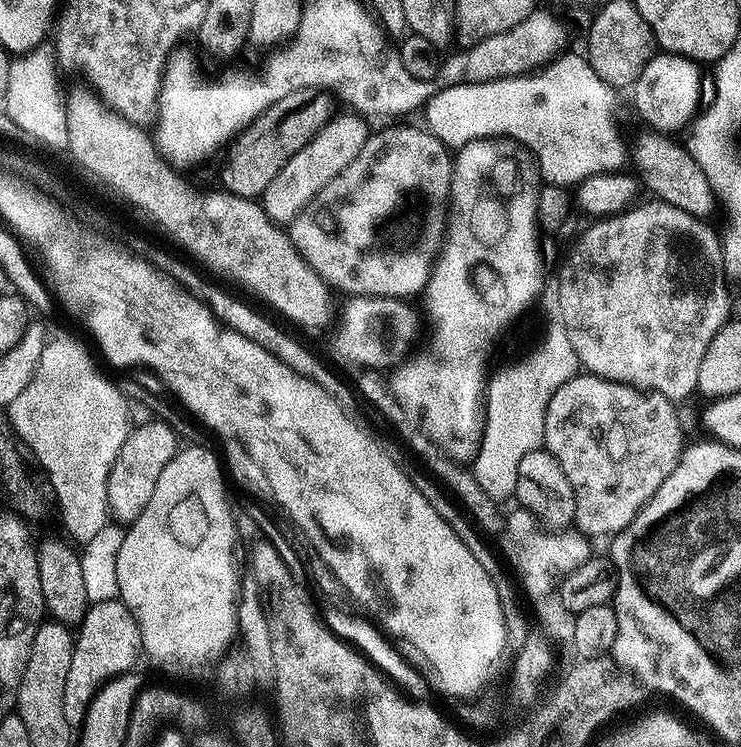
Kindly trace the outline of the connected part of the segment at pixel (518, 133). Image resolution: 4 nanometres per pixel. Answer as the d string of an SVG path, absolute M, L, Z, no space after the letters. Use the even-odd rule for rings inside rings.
M566 55L556 56L551 63L529 75L506 77L481 84L441 87L422 112L427 131L452 150L465 148L475 140L507 138L531 153L544 184L557 184L559 188L579 186L591 176L623 169L624 159L627 156L629 159L630 148L628 152L624 136L620 133L620 124L616 121L617 93L606 82L602 82L598 74L594 74L587 55Z

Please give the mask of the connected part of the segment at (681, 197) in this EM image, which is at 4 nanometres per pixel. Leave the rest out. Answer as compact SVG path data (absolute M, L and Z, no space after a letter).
M656 137L646 141L640 149L635 149L634 160L641 168L638 172L639 179L652 190L657 201L674 206L678 210L686 210L686 214L708 218L708 215L718 207L718 199L702 166L692 157L683 143L674 144L673 139Z

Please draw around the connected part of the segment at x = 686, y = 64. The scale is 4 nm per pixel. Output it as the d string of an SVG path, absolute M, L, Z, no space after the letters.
M661 51L653 55L651 62L636 79L634 91L631 93L632 100L636 103L641 118L646 123L653 124L658 130L657 133L674 134L670 132L676 132L684 127L687 129L693 123L701 107L700 71L702 68L699 63L673 56L671 52Z

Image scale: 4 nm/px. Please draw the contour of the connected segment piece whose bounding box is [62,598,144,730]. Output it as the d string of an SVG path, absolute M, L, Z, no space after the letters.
M119 598L93 603L80 621L75 638L76 645L70 658L70 671L62 693L62 710L66 714L66 722L70 722L73 730L81 727L95 696L108 680L137 667L136 659L142 656L144 647L134 614L130 614L124 601Z

